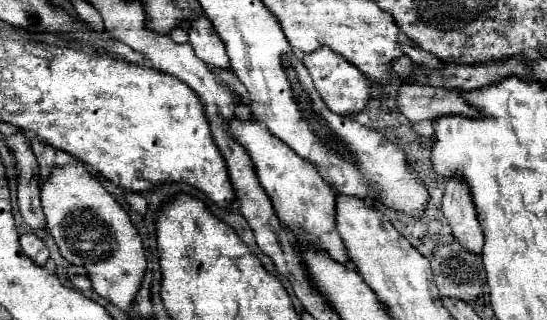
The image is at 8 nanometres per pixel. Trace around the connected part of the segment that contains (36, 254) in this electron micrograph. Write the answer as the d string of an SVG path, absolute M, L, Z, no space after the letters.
M26 233L20 237L20 245L22 245L22 251L36 263L36 265L46 265L48 261L48 247L46 243L34 235L34 233Z

